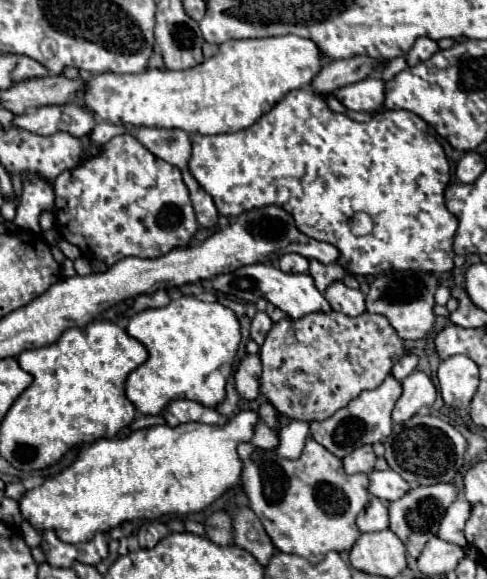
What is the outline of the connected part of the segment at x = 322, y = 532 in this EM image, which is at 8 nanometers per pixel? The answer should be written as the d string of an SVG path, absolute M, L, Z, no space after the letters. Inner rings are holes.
M265 403L257 411L259 421L253 427L253 439L247 443L241 443L237 447L237 453L243 461L243 471L241 471L241 485L249 497L249 505L255 511L255 515L261 519L267 535L271 537L273 545L283 551L283 553L295 553L299 557L311 559L311 563L319 563L325 559L329 551L349 551L361 531L355 525L357 513L365 507L369 501L369 479L365 473L355 473L347 475L341 467L341 459L337 459L329 449L325 449L321 443L317 443L313 437L307 439L303 453L299 459L285 459L275 453L279 445L279 415L273 409L273 405ZM255 451L263 451L259 459L253 459Z

